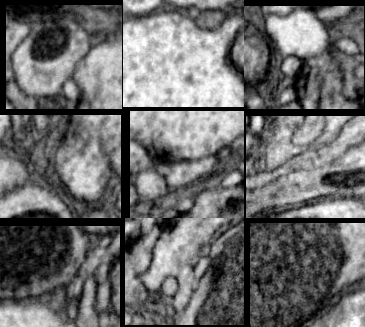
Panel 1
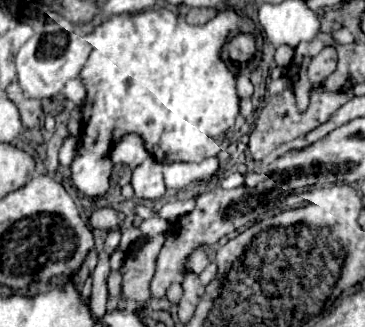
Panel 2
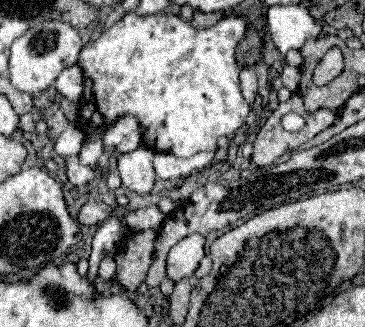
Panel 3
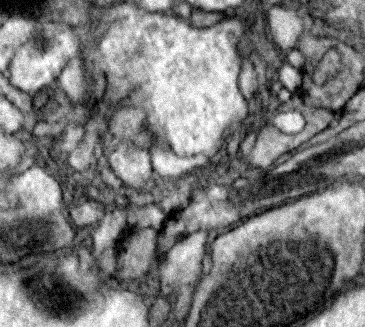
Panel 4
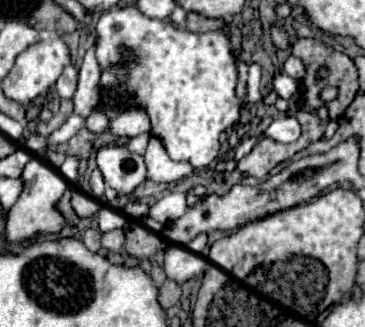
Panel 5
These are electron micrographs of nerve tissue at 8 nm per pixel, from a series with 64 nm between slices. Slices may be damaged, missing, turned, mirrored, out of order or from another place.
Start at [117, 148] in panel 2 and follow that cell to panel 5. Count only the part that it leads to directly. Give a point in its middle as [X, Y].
[132, 122]

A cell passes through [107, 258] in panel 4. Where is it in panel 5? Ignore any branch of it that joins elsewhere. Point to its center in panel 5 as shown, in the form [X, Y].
[115, 240]

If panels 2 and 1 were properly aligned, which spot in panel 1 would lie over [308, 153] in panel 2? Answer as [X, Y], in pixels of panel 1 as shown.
[318, 164]

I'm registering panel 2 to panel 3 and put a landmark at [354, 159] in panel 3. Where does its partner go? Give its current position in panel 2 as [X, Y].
[346, 154]

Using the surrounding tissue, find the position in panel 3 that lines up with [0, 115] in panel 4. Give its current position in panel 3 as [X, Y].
[0, 115]

